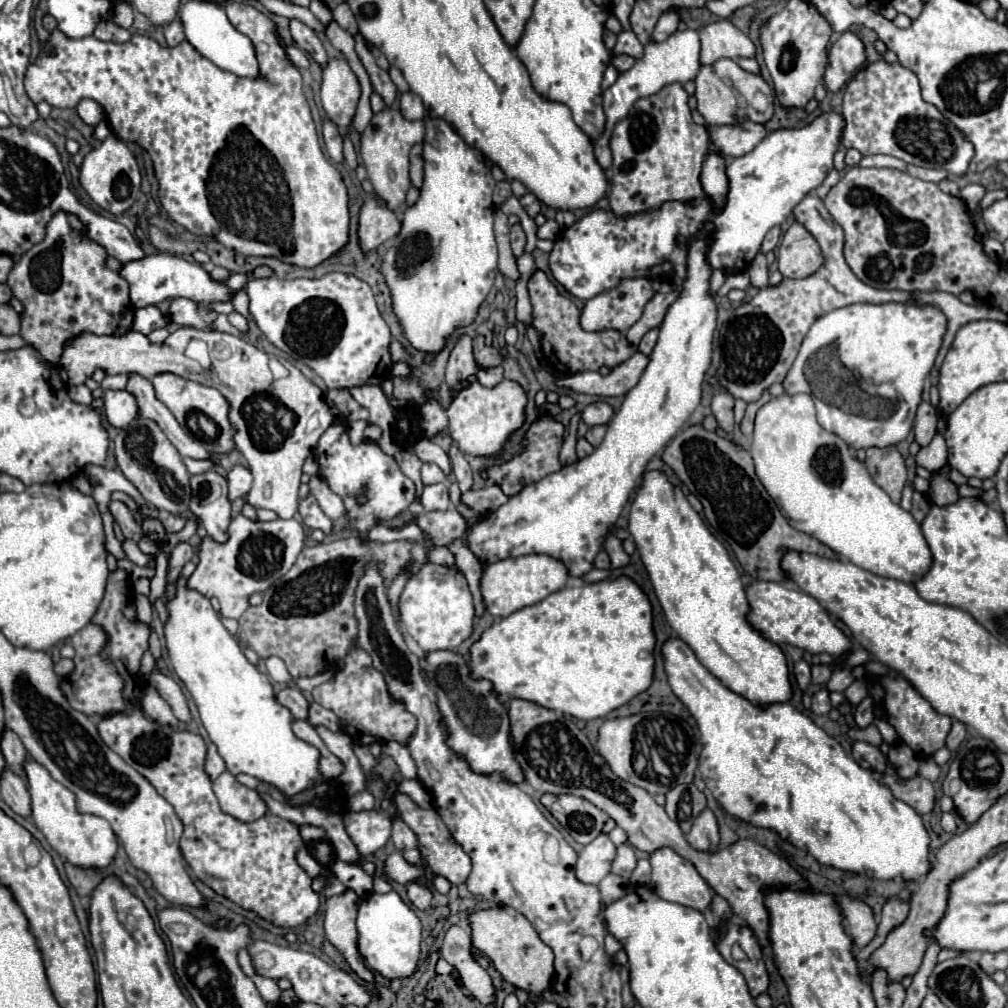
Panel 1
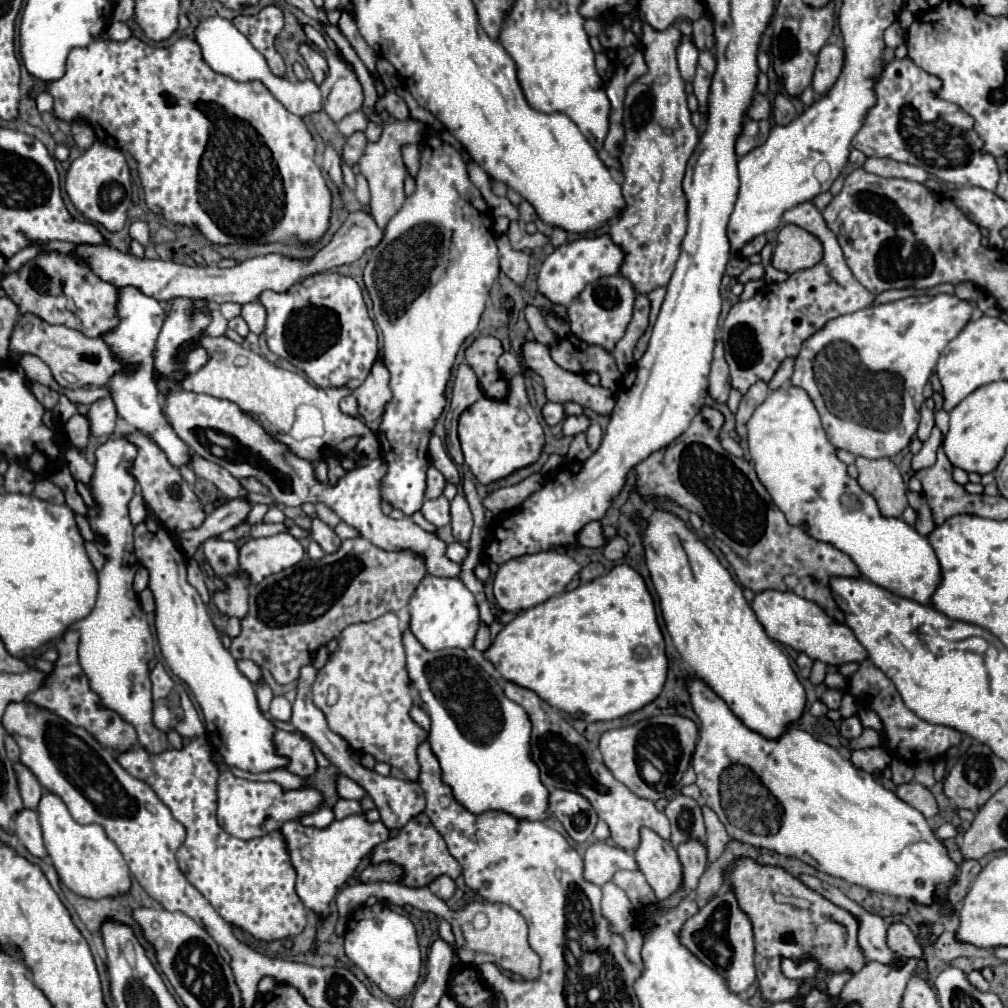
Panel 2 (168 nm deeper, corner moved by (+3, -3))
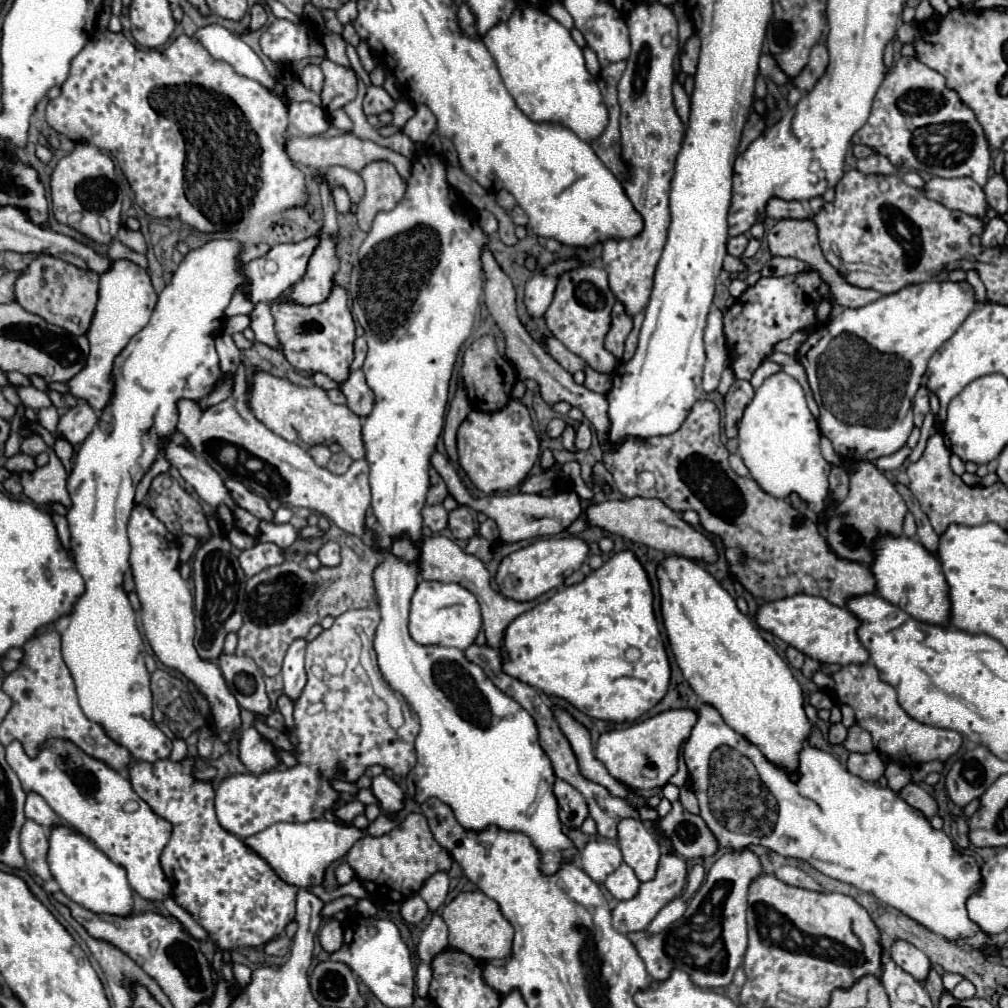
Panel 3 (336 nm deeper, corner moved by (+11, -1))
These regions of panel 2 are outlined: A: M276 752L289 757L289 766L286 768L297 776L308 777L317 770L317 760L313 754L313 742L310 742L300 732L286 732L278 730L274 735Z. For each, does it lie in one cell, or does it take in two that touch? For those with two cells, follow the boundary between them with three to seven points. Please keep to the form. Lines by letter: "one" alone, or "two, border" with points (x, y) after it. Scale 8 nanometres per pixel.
A: one

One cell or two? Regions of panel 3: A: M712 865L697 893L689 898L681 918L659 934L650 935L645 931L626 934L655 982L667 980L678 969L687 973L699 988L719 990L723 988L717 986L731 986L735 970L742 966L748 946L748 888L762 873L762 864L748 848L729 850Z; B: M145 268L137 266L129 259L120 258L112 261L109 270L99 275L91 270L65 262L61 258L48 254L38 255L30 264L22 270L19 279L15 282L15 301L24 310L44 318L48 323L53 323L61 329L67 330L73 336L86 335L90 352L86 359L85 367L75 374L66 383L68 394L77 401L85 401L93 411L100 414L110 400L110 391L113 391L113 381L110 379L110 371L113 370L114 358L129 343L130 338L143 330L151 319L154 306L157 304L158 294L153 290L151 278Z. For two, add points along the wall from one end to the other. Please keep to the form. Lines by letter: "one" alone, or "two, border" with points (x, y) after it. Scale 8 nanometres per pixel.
A: one
B: two, border (99, 275), (96, 303), (86, 334)

